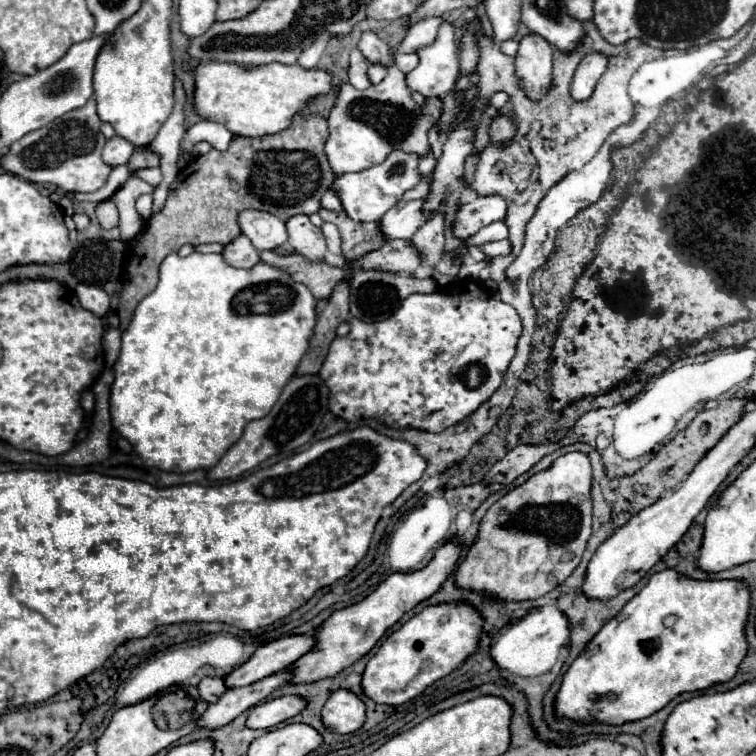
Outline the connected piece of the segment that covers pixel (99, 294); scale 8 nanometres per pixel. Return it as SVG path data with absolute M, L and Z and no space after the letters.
M79 284L79 286L75 288L75 296L79 298L79 302L81 302L83 308L91 310L91 312L97 314L97 316L103 316L103 314L109 310L111 298L109 298L109 294L107 294L103 288L99 288L99 286Z

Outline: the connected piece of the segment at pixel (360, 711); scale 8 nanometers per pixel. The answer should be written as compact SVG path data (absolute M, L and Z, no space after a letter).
M335 690L325 702L321 718L331 732L351 734L365 724L365 704L351 690Z

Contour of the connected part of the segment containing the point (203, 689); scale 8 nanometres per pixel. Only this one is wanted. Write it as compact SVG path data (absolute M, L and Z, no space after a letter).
M203 678L197 688L199 688L201 698L207 700L209 704L217 702L219 694L223 694L227 690L227 686L223 686L223 678Z

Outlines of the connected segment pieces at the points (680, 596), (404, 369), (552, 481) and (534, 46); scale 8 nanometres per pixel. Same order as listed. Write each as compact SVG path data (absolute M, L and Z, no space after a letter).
M663 570L653 574L647 586L593 636L593 640L581 650L581 654L563 674L561 688L553 704L557 720L567 718L577 724L589 724L591 720L595 720L609 726L621 726L659 712L677 694L707 690L713 684L729 682L735 676L743 656L747 654L747 642L743 636L747 612L749 590L745 582L699 582L691 578L681 578L675 570Z
M465 280L465 282L455 282L449 286L439 288L435 294L411 294L395 314L391 314L389 318L385 318L383 322L359 322L357 318L351 318L351 330L347 336L343 338L335 338L329 354L323 362L323 368L319 372L319 376L323 378L323 382L327 382L327 388L331 390L331 398L329 398L329 412L333 412L337 418L345 420L345 422L359 422L359 420L369 420L375 418L381 424L387 424L391 428L415 428L415 430L425 430L425 432L443 432L445 428L461 422L463 418L467 418L469 414L473 414L483 402L487 402L491 398L491 394L499 388L499 384L503 382L505 370L515 354L515 346L517 346L517 338L521 336L521 320L515 312L515 308L511 308L509 304L489 296L477 282L473 280Z
M583 452L559 456L547 470L533 474L527 482L497 500L481 520L477 538L469 548L465 562L455 572L461 588L483 590L501 600L539 598L559 586L581 562L581 554L591 534L591 462Z
M527 34L519 40L519 50L515 56L517 76L521 78L521 86L533 100L543 98L545 88L549 88L551 84L551 58L553 46L545 38Z

